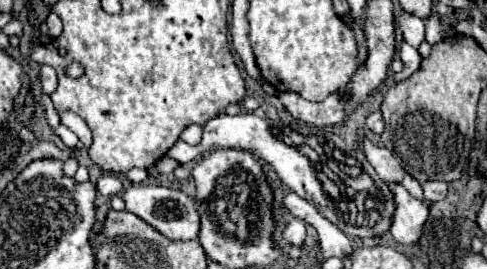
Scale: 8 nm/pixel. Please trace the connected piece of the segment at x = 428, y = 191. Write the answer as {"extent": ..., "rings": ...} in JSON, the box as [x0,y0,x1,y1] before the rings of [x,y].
{"extent":[422,181,448,201],"rings":[[[428,181],[422,189],[424,189],[424,195],[430,201],[440,201],[440,195],[444,199],[446,193],[448,193],[448,183],[444,183],[444,181]]]}

